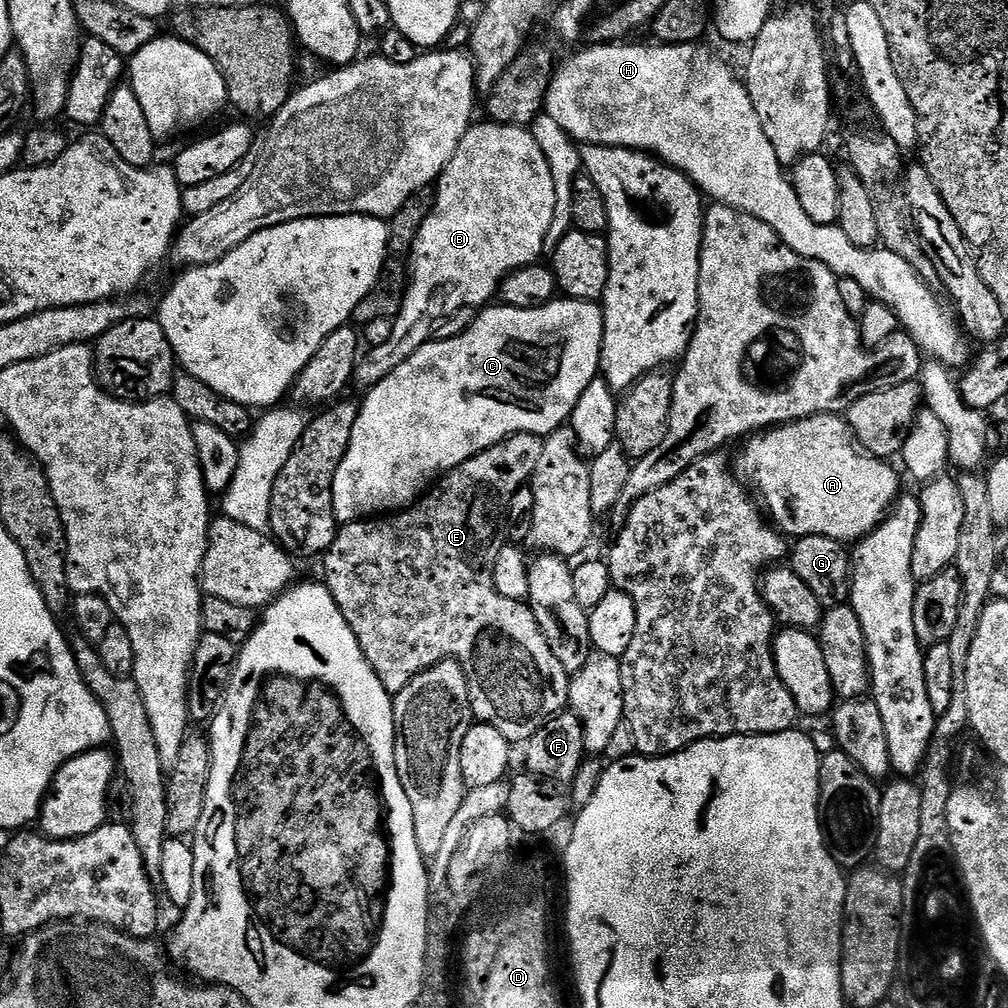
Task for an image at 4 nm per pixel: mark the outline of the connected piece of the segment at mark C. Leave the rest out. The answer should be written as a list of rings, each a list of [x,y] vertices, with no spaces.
[[[553,298],[536,308],[488,306],[462,333],[423,344],[394,374],[367,389],[344,460],[334,474],[337,525],[380,518],[411,508],[445,472],[519,432],[546,437],[571,421],[582,390],[598,378],[604,310],[590,300]]]

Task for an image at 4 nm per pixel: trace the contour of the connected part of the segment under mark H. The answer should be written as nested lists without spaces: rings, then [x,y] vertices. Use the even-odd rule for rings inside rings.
[[[632,42],[594,44],[576,50],[580,52],[574,53],[560,69],[555,69],[552,80],[548,83],[543,111],[554,118],[554,122],[558,122],[558,126],[562,126],[562,130],[566,130],[577,142],[598,144],[602,148],[634,148],[655,154],[664,163],[686,173],[707,199],[709,196],[709,201],[737,208],[766,222],[766,226],[770,226],[770,230],[774,230],[774,234],[778,234],[778,238],[782,238],[790,250],[802,254],[802,258],[822,262],[822,266],[829,268],[840,280],[854,278],[854,282],[858,282],[858,286],[862,286],[862,290],[866,290],[873,301],[894,310],[901,329],[929,357],[953,370],[963,369],[969,363],[969,341],[953,309],[943,299],[940,301],[936,297],[937,293],[929,288],[928,283],[916,273],[914,266],[910,266],[910,262],[898,258],[898,254],[883,246],[854,246],[854,242],[846,238],[839,223],[819,224],[810,218],[810,214],[806,214],[806,210],[802,210],[802,202],[798,202],[798,194],[786,175],[785,165],[778,162],[778,154],[774,154],[774,146],[770,146],[770,138],[766,138],[766,130],[762,130],[762,122],[758,122],[754,102],[750,102],[747,83],[732,73],[732,68],[726,61],[719,60],[710,49],[703,48],[704,44],[700,42],[628,43]]]

